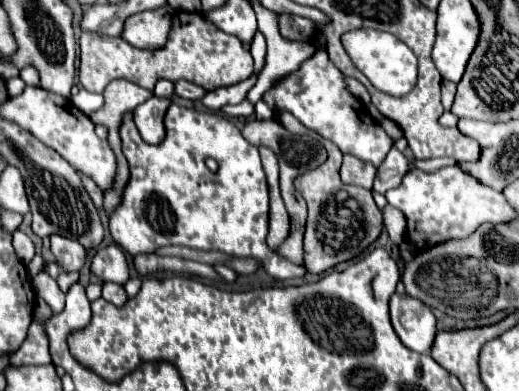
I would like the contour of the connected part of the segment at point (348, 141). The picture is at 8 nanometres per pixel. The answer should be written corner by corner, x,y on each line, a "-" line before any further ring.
317,51
311,59
307,59
301,65
301,69
297,69
293,75
281,79
273,89
269,89
263,95
263,99
273,111
287,109
289,113
293,113
307,129
333,141
343,153
351,153
379,167
387,157
393,141
369,117
365,105
359,103
355,97
351,97
351,93
347,93
343,79
345,77
339,73
339,69
331,65
327,53

